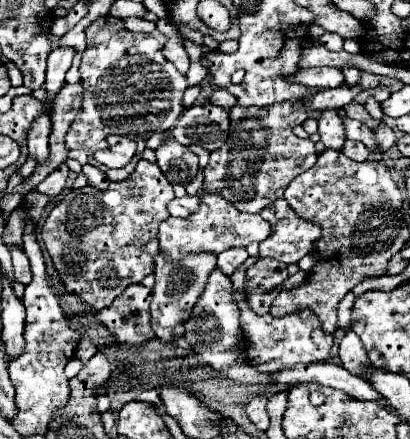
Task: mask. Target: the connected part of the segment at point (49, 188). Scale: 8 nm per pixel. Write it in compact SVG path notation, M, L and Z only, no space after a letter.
M60 164L50 176L46 176L40 184L38 184L38 192L54 198L58 196L64 188L66 188L66 178L68 178L68 166L66 164Z

